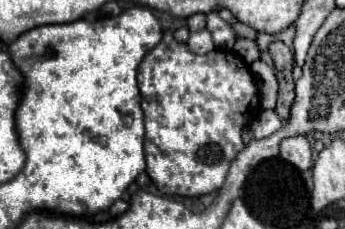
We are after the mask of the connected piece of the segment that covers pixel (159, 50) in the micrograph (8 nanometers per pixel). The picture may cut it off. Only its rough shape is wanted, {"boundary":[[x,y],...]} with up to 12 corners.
{"boundary":[[172,32],[138,68],[146,172],[216,192],[260,96],[233,51]]}

